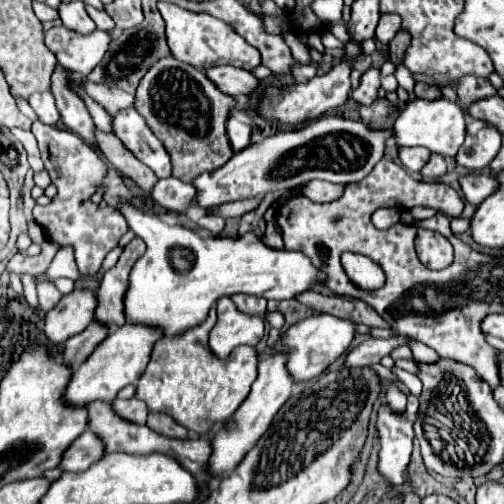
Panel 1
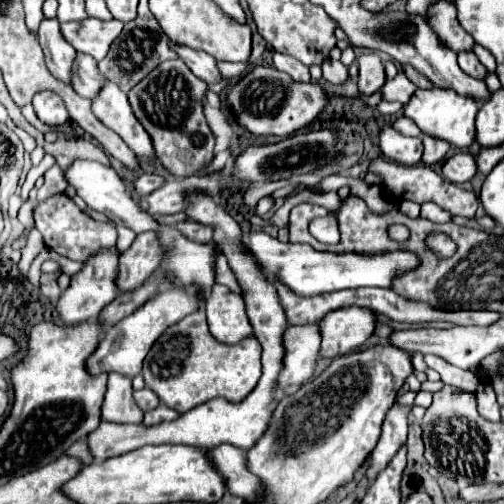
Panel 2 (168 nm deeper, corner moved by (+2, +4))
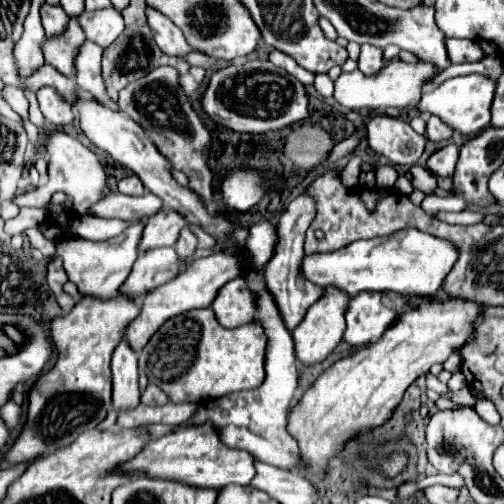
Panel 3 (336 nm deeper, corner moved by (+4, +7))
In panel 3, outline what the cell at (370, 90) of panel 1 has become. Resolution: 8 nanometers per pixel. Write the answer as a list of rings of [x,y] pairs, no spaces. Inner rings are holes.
[[[362,46],[360,58],[358,58],[358,68],[366,72],[366,76],[374,76],[382,70],[384,60],[382,60],[382,50],[374,46]]]

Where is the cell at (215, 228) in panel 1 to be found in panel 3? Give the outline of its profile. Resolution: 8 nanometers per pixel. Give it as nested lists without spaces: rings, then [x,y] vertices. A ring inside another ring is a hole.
[[[188,226],[182,228],[180,238],[178,238],[178,242],[176,242],[176,252],[180,254],[180,258],[188,258],[188,256],[196,250],[196,246],[198,246],[196,234],[194,234]]]

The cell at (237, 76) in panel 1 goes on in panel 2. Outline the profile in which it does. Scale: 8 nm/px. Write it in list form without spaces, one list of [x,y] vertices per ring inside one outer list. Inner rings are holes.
[[[170,43],[170,47],[178,53],[178,57],[190,67],[190,71],[200,77],[206,83],[216,83],[220,81],[220,71],[216,67],[216,59],[212,59],[212,55],[204,53],[204,51],[196,51],[192,47],[184,47],[184,45],[176,45]]]

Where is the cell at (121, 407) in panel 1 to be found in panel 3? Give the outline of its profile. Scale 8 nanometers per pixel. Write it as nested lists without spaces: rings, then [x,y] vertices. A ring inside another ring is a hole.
[[[148,384],[148,388],[144,390],[140,402],[148,404],[148,406],[162,406],[162,404],[168,402],[168,398],[166,398],[166,394],[156,384]]]

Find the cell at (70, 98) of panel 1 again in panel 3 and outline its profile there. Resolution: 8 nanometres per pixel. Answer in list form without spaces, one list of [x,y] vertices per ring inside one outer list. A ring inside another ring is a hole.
[[[44,4],[42,10],[42,26],[46,30],[46,36],[60,36],[66,32],[68,28],[68,22],[70,22],[70,16],[66,16],[66,12],[62,12],[60,6],[50,6],[50,4]]]

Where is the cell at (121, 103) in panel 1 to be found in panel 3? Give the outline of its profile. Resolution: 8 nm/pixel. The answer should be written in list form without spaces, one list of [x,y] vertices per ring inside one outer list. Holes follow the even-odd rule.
[[[70,18],[70,28],[66,30],[66,36],[58,36],[58,40],[44,40],[44,44],[42,44],[44,58],[58,72],[74,78],[74,72],[76,72],[74,60],[78,56],[82,42],[84,42],[82,28],[78,28],[78,24],[74,24],[74,18]]]

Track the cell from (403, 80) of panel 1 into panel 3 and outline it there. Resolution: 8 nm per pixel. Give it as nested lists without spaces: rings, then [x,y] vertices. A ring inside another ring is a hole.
[[[480,74],[450,78],[444,84],[440,84],[438,88],[434,88],[430,92],[422,92],[418,110],[438,116],[446,126],[450,126],[452,130],[456,130],[464,136],[476,136],[490,124],[490,104],[494,98],[494,88],[496,88],[496,82],[492,82],[490,78],[480,76]]]

